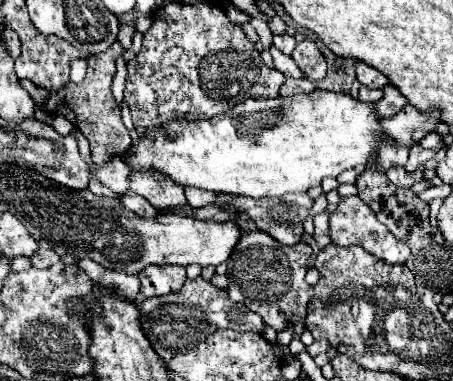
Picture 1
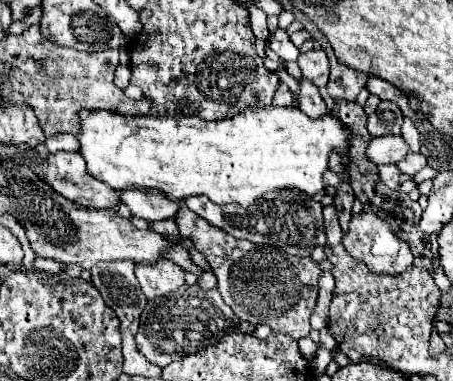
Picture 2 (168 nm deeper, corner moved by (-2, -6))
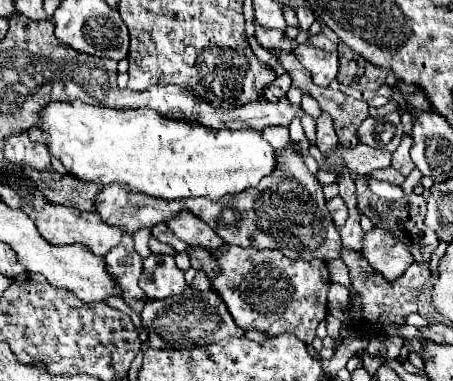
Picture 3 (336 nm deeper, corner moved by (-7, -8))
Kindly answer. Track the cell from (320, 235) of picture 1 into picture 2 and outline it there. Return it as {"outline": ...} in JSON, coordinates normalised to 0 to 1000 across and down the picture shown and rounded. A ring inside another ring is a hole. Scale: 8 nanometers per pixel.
{"outline":[[[720,541],[715,546],[715,593],[720,593],[720,646],[742,646],[755,630],[755,598],[742,572],[742,546]]]}

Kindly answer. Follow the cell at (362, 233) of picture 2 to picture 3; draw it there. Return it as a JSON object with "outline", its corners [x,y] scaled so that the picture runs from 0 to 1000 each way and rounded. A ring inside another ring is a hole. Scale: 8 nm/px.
{"outline":[[[823,598],[806,614],[801,672],[854,735],[881,730],[903,703],[903,693],[916,688],[907,661],[898,661],[898,646],[863,609],[841,598]]]}

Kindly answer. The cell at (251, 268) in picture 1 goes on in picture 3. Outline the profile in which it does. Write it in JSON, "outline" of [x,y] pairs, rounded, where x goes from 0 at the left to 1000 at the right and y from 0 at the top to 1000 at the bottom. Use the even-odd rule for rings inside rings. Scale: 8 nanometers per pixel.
{"outline":[[[501,646],[475,677],[488,693],[488,719],[466,740],[501,798],[514,840],[541,866],[581,866],[598,882],[642,871],[673,903],[695,887],[695,861],[722,829],[726,709],[709,682],[642,682],[607,656]]]}

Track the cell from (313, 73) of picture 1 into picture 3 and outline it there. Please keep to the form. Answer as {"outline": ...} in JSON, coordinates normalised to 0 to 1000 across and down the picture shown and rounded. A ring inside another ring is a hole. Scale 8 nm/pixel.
{"outline":[[[664,115],[647,131],[664,173],[687,194],[691,220],[700,226],[726,226],[744,199],[744,142],[717,136],[709,126],[695,126],[687,115]]]}

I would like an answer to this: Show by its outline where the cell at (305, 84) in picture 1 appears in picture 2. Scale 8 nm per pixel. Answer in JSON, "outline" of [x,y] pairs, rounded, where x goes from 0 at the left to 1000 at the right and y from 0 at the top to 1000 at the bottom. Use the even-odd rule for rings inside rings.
{"outline":[[[618,215],[600,273],[605,273],[605,278],[645,278],[645,273],[649,273],[649,247],[640,241],[640,231],[636,231],[627,215]]]}

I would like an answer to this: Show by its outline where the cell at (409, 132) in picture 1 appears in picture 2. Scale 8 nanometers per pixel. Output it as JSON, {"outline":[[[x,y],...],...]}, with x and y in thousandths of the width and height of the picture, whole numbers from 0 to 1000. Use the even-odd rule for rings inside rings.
{"outline":[[[834,357],[817,367],[808,409],[834,436],[843,436],[843,430],[883,425],[887,415],[896,415],[901,399],[905,399],[905,383],[887,357]]]}

